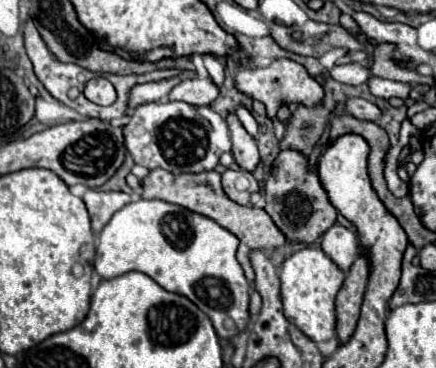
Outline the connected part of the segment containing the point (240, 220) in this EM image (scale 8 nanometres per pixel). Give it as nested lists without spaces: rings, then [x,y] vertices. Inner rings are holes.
[[[154,169],[154,171],[150,171],[150,175],[142,183],[144,183],[144,195],[142,197],[160,199],[160,201],[166,201],[166,203],[180,205],[180,207],[184,207],[192,213],[202,213],[204,217],[214,219],[226,231],[234,233],[240,239],[240,245],[238,245],[238,251],[236,251],[238,263],[248,273],[250,273],[248,253],[252,249],[260,249],[260,247],[262,249],[276,249],[276,247],[286,245],[286,237],[274,227],[272,219],[266,215],[264,209],[254,209],[254,207],[248,207],[248,205],[242,207],[242,205],[226,199],[226,195],[222,191],[222,185],[220,185],[220,175],[216,171],[204,171],[204,173],[198,173],[198,175],[172,175],[168,171]],[[256,213],[262,213],[262,219]]]

